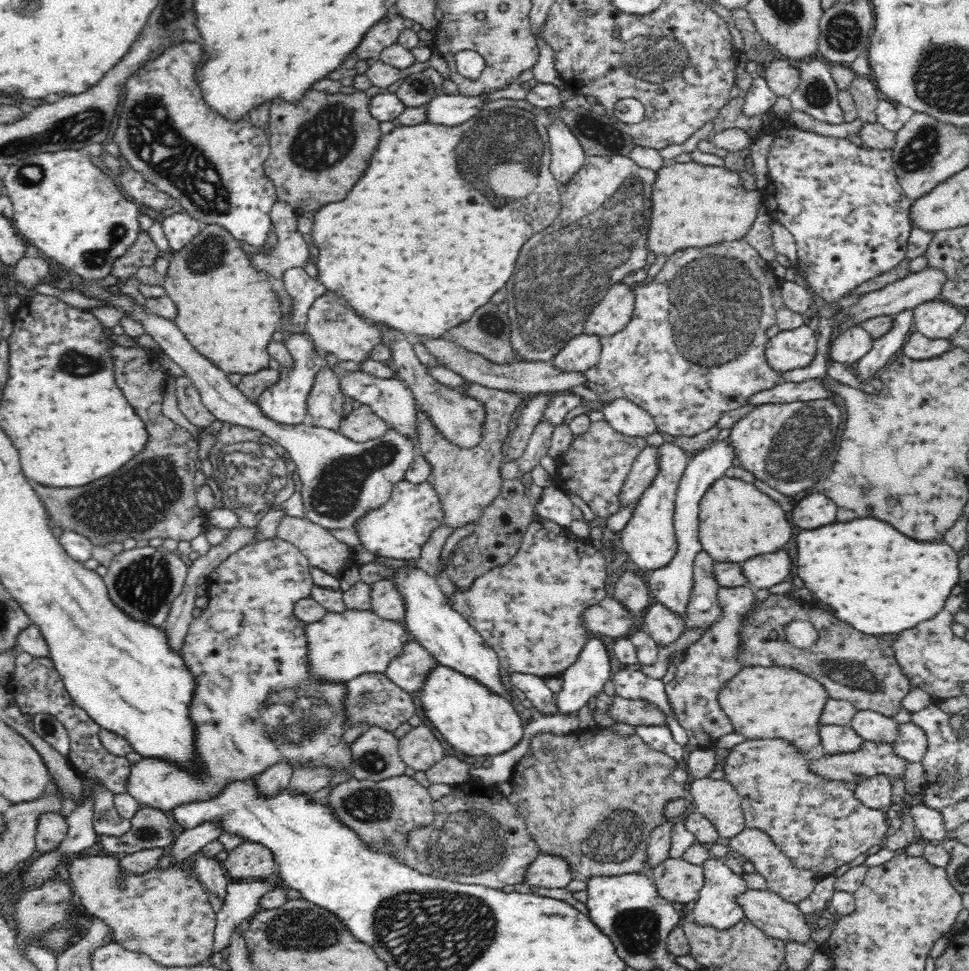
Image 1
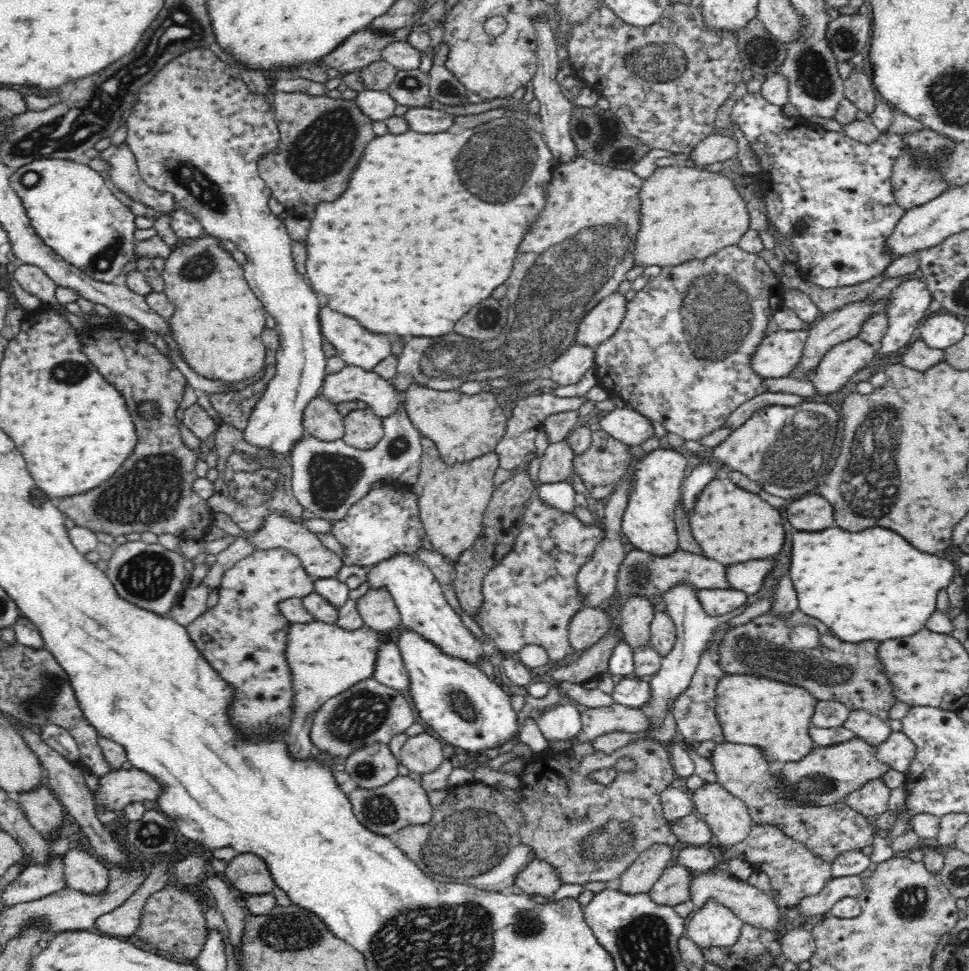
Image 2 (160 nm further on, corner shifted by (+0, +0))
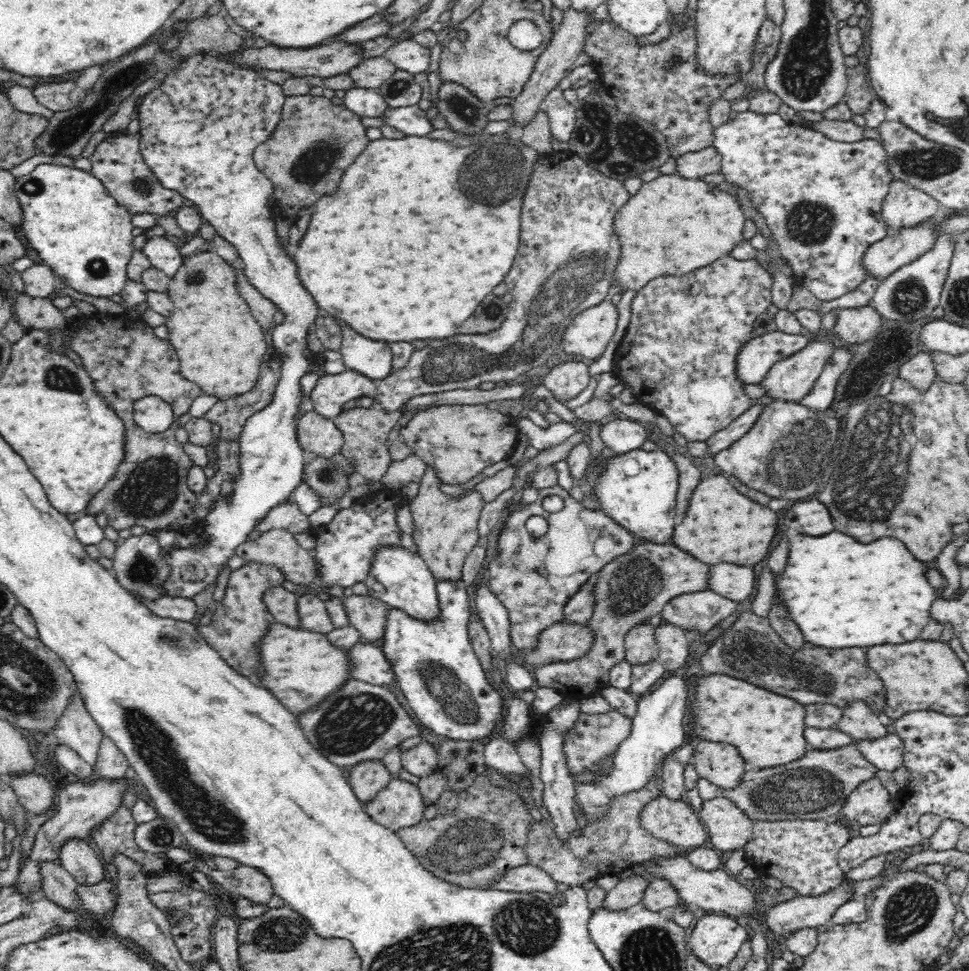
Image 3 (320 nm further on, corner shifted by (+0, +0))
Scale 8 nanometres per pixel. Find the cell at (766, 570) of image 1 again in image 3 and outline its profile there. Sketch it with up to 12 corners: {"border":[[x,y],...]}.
{"border":[[716,564],[710,589],[743,601],[756,588],[750,566]]}

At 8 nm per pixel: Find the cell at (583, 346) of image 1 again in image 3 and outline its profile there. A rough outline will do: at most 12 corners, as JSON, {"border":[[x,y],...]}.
{"border":[[586,362],[554,366],[542,384],[568,402],[589,384]]}

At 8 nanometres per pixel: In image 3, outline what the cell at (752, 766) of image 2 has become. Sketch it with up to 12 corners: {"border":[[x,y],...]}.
{"border":[[698,742],[691,760],[721,791],[738,788],[749,769],[738,748]]}

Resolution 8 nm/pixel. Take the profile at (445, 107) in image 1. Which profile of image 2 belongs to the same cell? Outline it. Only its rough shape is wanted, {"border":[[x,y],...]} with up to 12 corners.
{"border":[[410,107],[403,115],[410,129],[435,133],[454,129],[456,114]]}

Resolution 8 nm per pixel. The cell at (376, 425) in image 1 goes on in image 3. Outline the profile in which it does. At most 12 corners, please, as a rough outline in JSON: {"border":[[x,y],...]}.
{"border":[[376,406],[333,418],[340,451],[360,480],[376,482],[391,463],[386,440],[403,415]]}

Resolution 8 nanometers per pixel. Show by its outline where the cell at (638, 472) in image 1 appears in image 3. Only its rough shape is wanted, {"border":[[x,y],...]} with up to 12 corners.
{"border":[[600,571],[570,597],[564,620],[586,623],[596,608]]}

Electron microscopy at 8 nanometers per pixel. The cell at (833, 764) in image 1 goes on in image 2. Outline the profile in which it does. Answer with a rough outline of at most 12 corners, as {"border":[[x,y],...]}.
{"border":[[856,738],[781,766],[794,795],[844,800],[890,765]]}

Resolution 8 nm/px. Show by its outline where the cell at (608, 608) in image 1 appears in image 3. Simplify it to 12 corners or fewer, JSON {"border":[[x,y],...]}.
{"border":[[588,622],[546,628],[521,654],[534,667],[574,661],[594,646]]}

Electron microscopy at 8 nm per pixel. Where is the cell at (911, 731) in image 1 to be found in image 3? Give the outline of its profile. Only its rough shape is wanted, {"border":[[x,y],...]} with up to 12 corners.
{"border":[[896,734],[856,744],[866,760],[892,772],[903,765]]}

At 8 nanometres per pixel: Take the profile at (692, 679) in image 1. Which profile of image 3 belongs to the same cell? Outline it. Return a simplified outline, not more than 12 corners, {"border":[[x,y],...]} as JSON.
{"border":[[708,589],[675,596],[668,622],[704,634],[738,603]]}

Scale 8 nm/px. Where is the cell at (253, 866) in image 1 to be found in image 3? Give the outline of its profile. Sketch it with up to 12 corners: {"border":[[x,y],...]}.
{"border":[[240,865],[211,873],[231,894],[268,903],[275,894],[259,868]]}

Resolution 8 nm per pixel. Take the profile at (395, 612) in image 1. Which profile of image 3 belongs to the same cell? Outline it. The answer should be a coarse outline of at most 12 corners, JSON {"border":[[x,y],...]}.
{"border":[[367,595],[344,597],[363,641],[382,639],[391,606]]}

